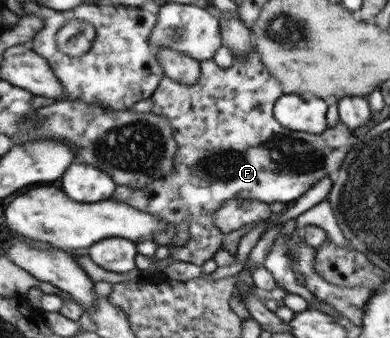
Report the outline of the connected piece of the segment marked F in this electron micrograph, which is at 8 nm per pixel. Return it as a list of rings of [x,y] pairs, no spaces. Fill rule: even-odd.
[[[254,43],[249,54],[236,56],[230,68],[220,68],[213,59],[202,62],[201,75],[196,84],[180,84],[165,75],[152,97],[151,112],[167,118],[179,145],[178,154],[175,156],[175,170],[167,174],[167,177],[152,181],[145,189],[131,189],[129,186],[119,185],[111,198],[157,216],[167,227],[154,234],[153,242],[158,246],[166,246],[169,256],[175,260],[191,262],[202,267],[222,248],[225,236],[220,227],[215,225],[215,212],[225,202],[231,198],[255,198],[269,205],[273,202],[290,205],[316,182],[336,173],[346,153],[351,149],[347,140],[352,135],[352,130],[340,119],[335,126],[328,127],[320,134],[298,132],[284,127],[274,115],[275,103],[281,97],[283,85],[264,66]],[[186,220],[190,220],[190,238],[183,246],[175,246],[172,241],[178,234],[176,226]]]

